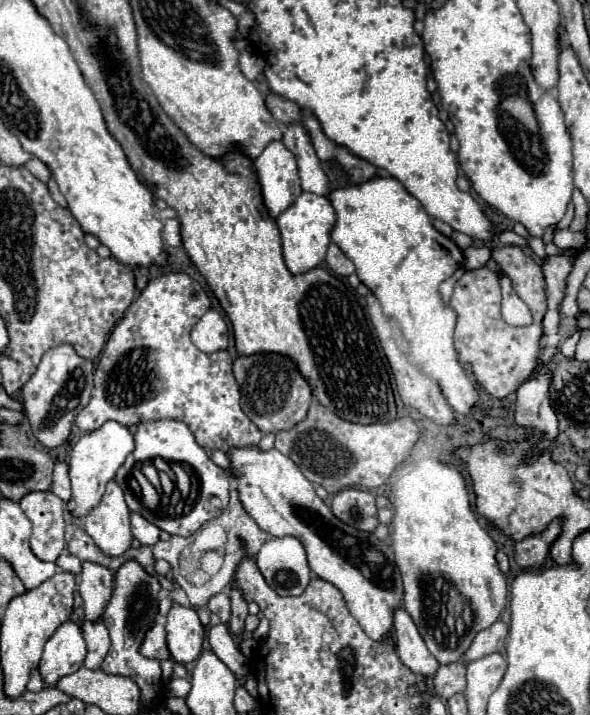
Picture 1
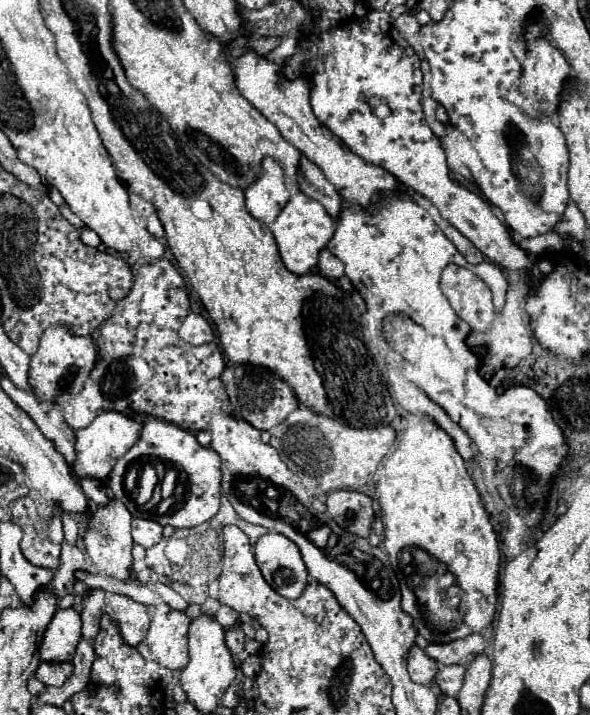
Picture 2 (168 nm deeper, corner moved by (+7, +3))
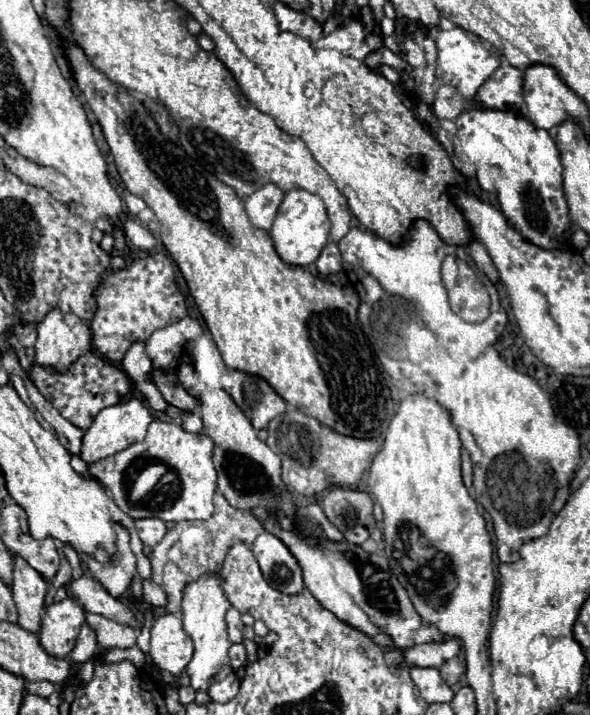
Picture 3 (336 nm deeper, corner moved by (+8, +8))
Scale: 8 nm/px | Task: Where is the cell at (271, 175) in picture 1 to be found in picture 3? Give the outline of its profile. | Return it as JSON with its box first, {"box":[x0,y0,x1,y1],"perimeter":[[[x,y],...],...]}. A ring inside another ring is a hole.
{"box":[244,185,284,231],"perimeter":[[[264,185],[256,193],[252,193],[244,203],[246,203],[246,213],[250,217],[250,223],[254,227],[260,227],[264,231],[270,231],[276,211],[282,203],[284,193],[276,185]]]}

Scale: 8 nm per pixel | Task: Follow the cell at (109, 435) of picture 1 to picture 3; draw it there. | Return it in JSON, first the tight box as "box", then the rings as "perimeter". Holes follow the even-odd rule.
{"box":[82,397,152,463],"perimeter":[[[132,397],[126,403],[118,403],[118,405],[102,409],[82,439],[82,461],[94,463],[130,447],[132,443],[142,441],[146,437],[146,429],[150,423],[152,423],[150,409],[144,405],[144,401],[136,397]]]}

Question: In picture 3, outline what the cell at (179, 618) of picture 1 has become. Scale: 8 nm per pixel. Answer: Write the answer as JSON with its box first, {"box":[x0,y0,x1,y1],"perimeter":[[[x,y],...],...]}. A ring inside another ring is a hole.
{"box":[150,613,192,675],"perimeter":[[[162,613],[152,625],[150,655],[160,671],[178,675],[192,659],[192,639],[184,635],[178,615]]]}

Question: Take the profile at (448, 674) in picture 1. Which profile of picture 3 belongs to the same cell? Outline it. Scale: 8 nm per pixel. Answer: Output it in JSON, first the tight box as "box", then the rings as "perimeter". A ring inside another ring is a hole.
{"box":[440,655,466,687],"perimeter":[[[456,655],[454,659],[446,661],[440,669],[440,675],[442,679],[450,685],[450,687],[458,687],[462,683],[462,677],[466,673],[466,661],[462,655]]]}

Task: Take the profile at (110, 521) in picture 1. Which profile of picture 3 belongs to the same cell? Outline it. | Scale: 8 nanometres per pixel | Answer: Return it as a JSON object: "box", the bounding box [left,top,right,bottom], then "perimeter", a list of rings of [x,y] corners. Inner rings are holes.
{"box":[88,525,138,597],"perimeter":[[[114,525],[116,529],[116,555],[114,561],[108,563],[98,563],[94,559],[88,559],[88,571],[92,573],[94,579],[98,579],[104,589],[112,595],[112,597],[120,597],[132,583],[132,579],[138,575],[136,571],[136,557],[132,555],[130,549],[130,535],[124,527]]]}

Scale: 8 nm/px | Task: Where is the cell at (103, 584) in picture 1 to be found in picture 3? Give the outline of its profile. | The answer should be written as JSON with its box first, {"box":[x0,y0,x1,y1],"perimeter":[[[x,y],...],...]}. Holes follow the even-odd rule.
{"box":[70,623,96,665],"perimeter":[[[84,623],[82,625],[82,631],[80,631],[80,637],[76,641],[76,647],[72,649],[70,653],[70,663],[72,665],[82,665],[86,663],[88,659],[92,659],[96,655],[96,635],[94,631]]]}

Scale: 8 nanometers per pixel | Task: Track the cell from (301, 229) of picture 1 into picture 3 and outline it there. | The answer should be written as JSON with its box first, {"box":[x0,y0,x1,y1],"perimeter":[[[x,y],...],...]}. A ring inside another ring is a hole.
{"box":[270,189,330,267],"perimeter":[[[292,189],[284,195],[284,201],[270,229],[276,253],[280,255],[280,259],[284,259],[284,263],[298,267],[316,263],[320,251],[324,249],[324,243],[328,243],[328,233],[330,233],[330,221],[326,215],[326,207],[318,195],[308,193],[304,189]]]}

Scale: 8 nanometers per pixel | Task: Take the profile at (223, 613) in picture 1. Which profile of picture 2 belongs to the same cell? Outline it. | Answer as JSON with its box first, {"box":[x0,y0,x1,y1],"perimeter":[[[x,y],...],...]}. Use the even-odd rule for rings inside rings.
{"box":[213,604,237,628],"perimeter":[[[221,604],[221,606],[215,610],[213,618],[215,618],[223,628],[227,628],[227,626],[231,626],[231,624],[237,620],[237,612],[233,612],[229,606]]]}

